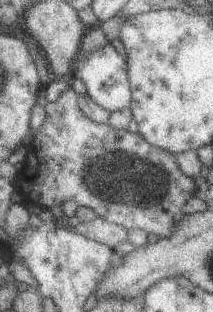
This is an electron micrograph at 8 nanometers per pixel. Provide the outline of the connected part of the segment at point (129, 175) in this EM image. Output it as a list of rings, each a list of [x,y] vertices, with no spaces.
[[[68,87],[65,91],[60,93],[60,96],[47,103],[43,109],[45,110],[45,118],[42,125],[39,126],[37,133],[33,136],[32,140],[27,146],[30,153],[30,159],[24,160],[21,166],[24,166],[24,170],[20,170],[20,174],[16,175],[16,190],[20,190],[20,194],[24,194],[24,198],[28,198],[28,202],[34,202],[36,206],[44,206],[44,210],[52,210],[52,206],[62,206],[64,201],[74,201],[77,206],[86,206],[93,210],[99,218],[104,218],[106,222],[113,223],[122,228],[139,229],[146,234],[154,234],[159,237],[168,236],[172,232],[172,228],[176,221],[183,215],[182,206],[185,202],[196,194],[196,189],[192,178],[186,177],[175,164],[175,156],[166,150],[158,149],[157,147],[147,144],[137,133],[127,132],[125,129],[112,129],[107,123],[96,123],[88,120],[79,109],[77,105],[77,98],[79,96],[72,90],[72,87]]]

